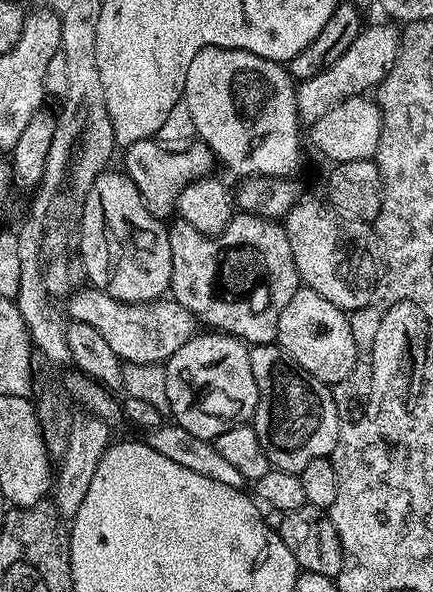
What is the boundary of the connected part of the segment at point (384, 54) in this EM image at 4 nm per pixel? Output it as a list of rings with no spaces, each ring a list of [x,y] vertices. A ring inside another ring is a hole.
[[[386,23],[371,24],[368,28],[366,25],[357,34],[357,38],[353,38],[349,50],[337,58],[337,62],[325,66],[321,74],[313,74],[313,78],[298,81],[296,88],[299,89],[295,92],[293,108],[300,121],[310,122],[321,118],[321,114],[333,110],[333,106],[341,106],[346,100],[370,93],[370,88],[371,91],[378,89],[379,83],[387,76],[387,71],[395,61],[395,51],[401,39],[400,29],[394,23]]]

